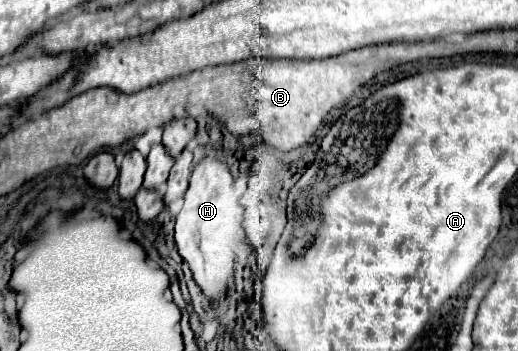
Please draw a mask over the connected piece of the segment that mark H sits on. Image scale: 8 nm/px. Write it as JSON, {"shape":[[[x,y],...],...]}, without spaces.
{"shape":[[[210,157],[200,161],[190,177],[190,197],[184,195],[184,205],[176,217],[174,229],[178,253],[184,261],[188,261],[196,285],[212,301],[212,305],[220,305],[228,295],[230,279],[234,273],[232,239],[240,229],[240,221],[238,193],[226,165]]]}

